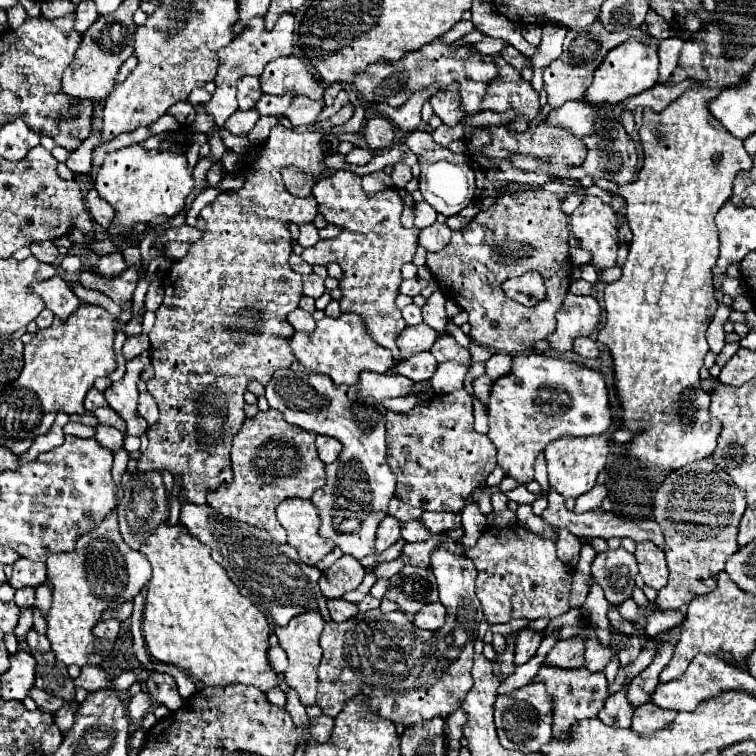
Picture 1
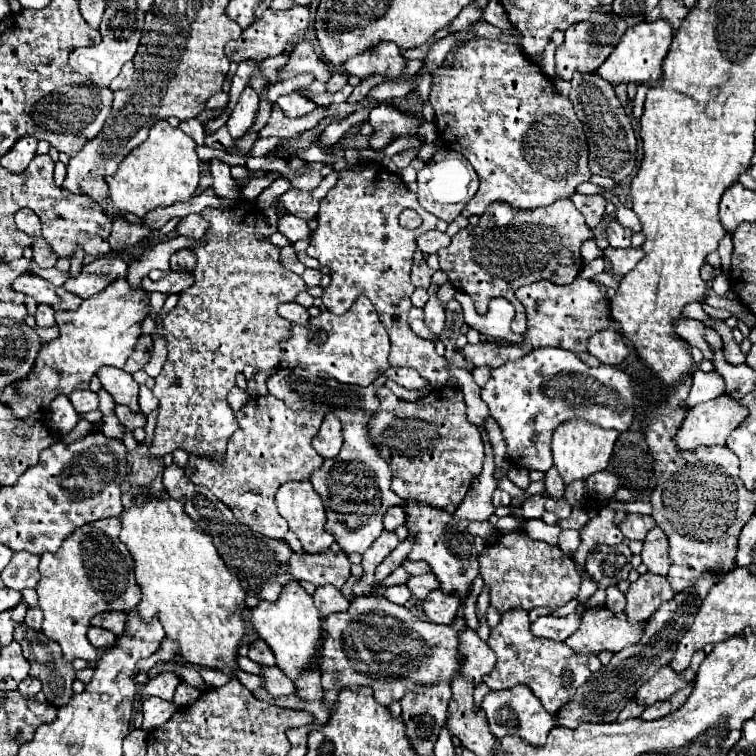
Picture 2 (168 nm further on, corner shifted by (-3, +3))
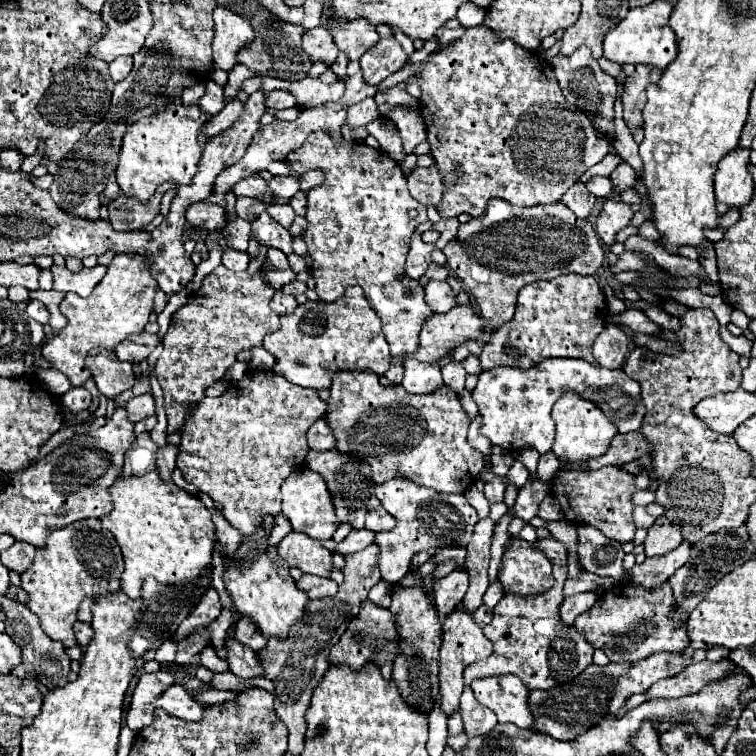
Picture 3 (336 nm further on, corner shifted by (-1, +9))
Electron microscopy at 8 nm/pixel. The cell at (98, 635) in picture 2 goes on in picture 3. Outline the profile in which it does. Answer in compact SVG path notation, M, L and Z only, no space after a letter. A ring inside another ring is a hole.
M76 622L74 624L74 634L76 634L76 640L78 640L78 644L84 648L90 640L92 640L92 636L94 636L94 632L92 632L92 626L90 624L84 624L84 622Z

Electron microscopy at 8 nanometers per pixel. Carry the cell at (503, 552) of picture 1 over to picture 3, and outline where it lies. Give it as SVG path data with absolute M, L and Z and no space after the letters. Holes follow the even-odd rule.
M510 536L504 548L498 582L502 584L504 592L536 596L554 584L552 562L534 544Z

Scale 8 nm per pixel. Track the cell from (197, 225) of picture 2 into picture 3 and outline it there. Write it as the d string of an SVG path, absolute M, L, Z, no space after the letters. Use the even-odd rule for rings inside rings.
M206 202L192 204L186 210L186 220L194 228L206 228L206 230L222 230L226 226L226 216L222 206L206 204Z

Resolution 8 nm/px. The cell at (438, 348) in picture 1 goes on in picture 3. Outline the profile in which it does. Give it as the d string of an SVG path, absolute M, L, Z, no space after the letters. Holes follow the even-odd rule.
M566 274L554 280L542 280L524 286L518 292L514 320L500 326L490 340L482 346L480 364L482 370L496 366L530 368L544 358L582 358L590 364L598 364L592 356L592 342L600 334L608 320L606 296L600 290L594 276Z

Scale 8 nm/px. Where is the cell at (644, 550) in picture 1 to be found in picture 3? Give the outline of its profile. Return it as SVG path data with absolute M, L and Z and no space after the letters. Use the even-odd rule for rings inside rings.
M664 516L656 518L654 526L648 530L648 536L644 540L644 548L646 548L646 556L664 556L668 552L672 552L676 546L682 544L682 534L676 526L672 526L670 520L666 520Z

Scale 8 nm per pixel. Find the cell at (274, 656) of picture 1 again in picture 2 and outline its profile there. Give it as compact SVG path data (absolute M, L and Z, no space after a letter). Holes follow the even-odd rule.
M260 638L250 644L248 658L258 662L258 664L262 664L262 666L274 666L274 654L270 652L270 648Z

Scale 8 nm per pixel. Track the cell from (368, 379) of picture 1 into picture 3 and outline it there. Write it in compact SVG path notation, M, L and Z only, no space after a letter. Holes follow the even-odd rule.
M414 358L404 360L402 386L406 388L406 392L410 392L410 394L426 394L426 392L434 392L442 384L444 384L442 374L440 374L440 368L436 364L418 362Z

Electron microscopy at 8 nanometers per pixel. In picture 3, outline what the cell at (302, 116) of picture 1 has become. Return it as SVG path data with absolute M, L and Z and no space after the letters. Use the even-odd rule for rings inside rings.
M274 90L268 94L266 98L266 106L274 108L274 110L284 110L284 108L294 108L296 106L296 98L290 92L284 90Z

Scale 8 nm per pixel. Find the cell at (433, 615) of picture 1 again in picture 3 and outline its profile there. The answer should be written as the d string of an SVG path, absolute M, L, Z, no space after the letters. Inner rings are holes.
M454 570L448 576L436 580L434 590L432 590L432 600L434 600L436 612L442 618L448 616L450 612L454 612L456 604L462 602L466 590L468 590L468 572L464 572L464 570Z

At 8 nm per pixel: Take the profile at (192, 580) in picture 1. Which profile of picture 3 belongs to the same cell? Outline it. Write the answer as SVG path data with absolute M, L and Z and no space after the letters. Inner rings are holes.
M156 470L144 476L120 476L110 494L114 508L102 518L102 526L114 534L122 548L126 570L120 584L126 596L140 598L146 576L154 576L164 586L180 588L198 588L202 576L210 578L216 526L196 496L180 490L174 482L162 482Z

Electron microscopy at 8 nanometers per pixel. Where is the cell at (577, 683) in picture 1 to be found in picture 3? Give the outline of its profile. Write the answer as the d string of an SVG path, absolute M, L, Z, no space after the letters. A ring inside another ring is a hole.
M552 536L536 544L552 560L556 584L540 596L516 596L506 594L494 608L492 622L484 626L484 636L494 644L490 658L470 664L464 670L464 684L470 686L474 680L496 676L496 674L516 674L530 690L548 690L556 684L568 682L574 672L582 672L592 664L594 648L576 632L574 626L562 624L558 616L558 606L564 600L562 586L566 580L566 548L556 542Z

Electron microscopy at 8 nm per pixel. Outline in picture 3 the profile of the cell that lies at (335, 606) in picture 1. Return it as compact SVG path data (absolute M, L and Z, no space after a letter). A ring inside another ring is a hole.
M304 574L296 584L312 600L316 600L316 598L332 598L338 592L338 584L332 578L320 578L320 576L312 576L312 574Z

